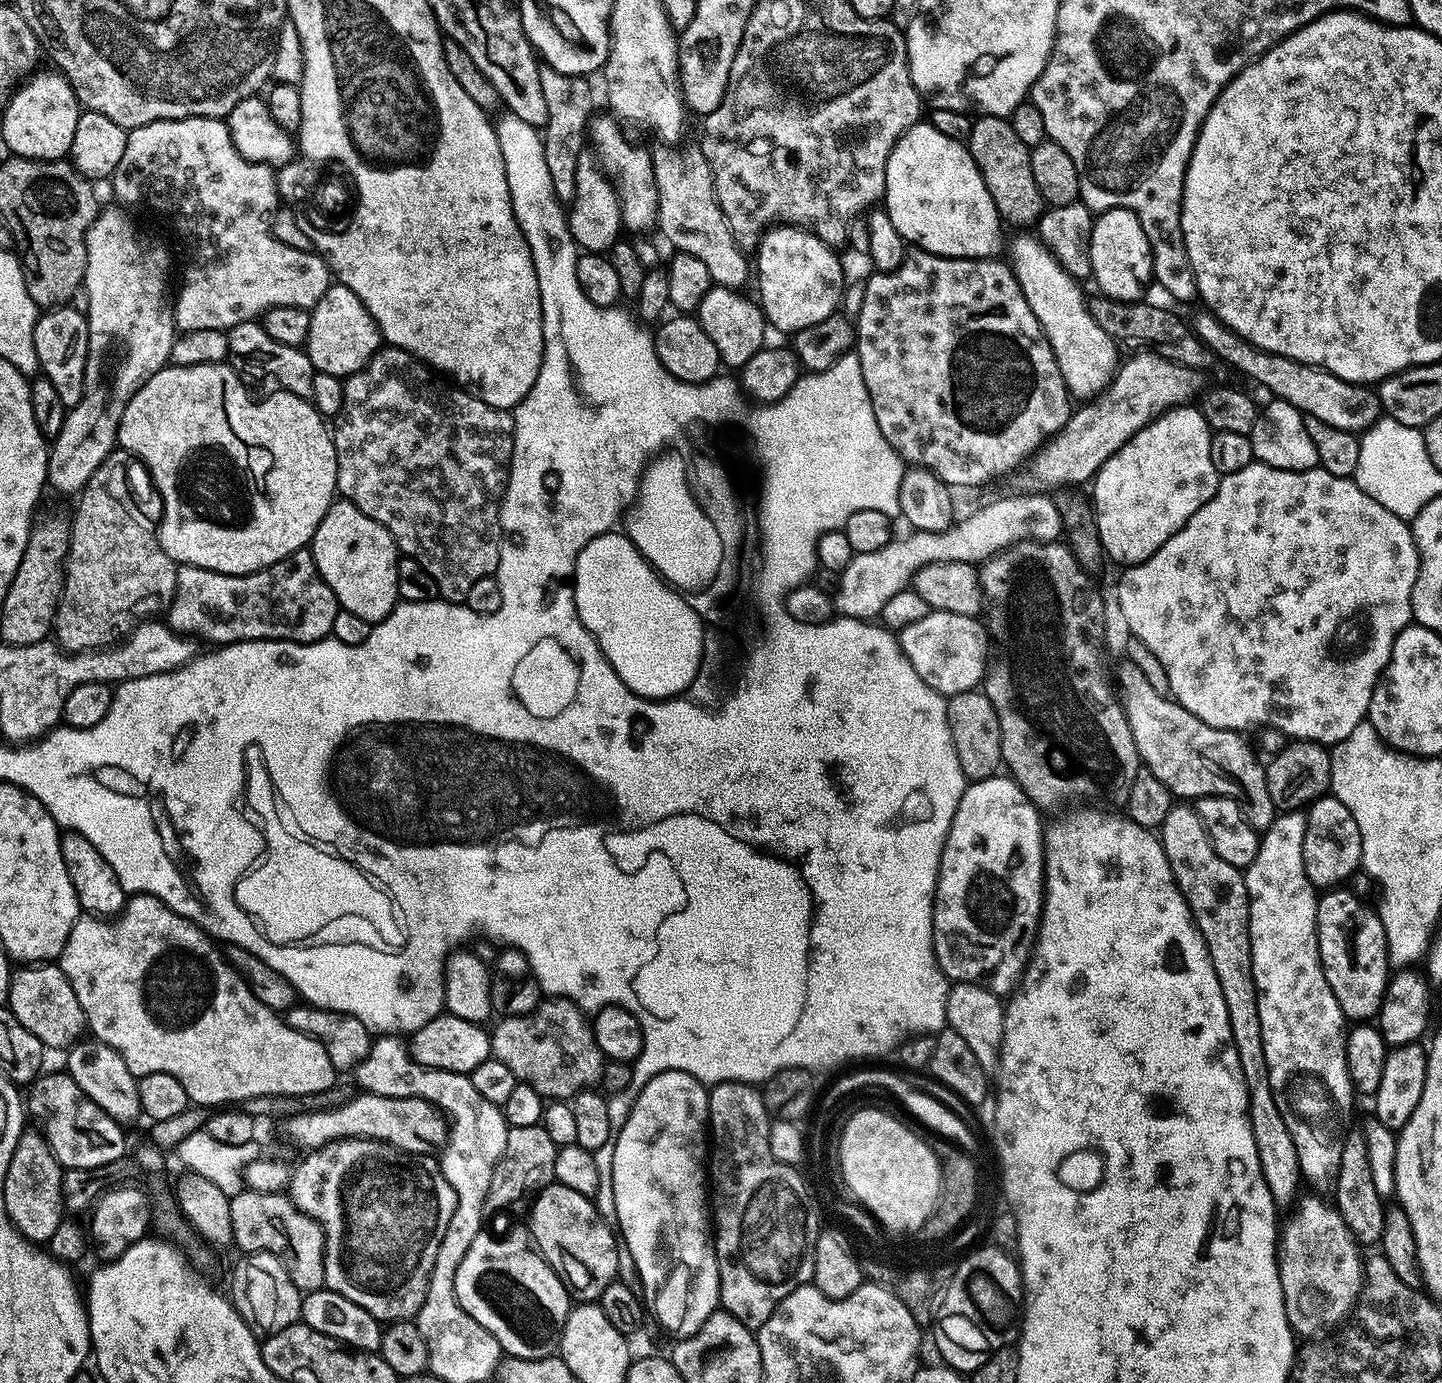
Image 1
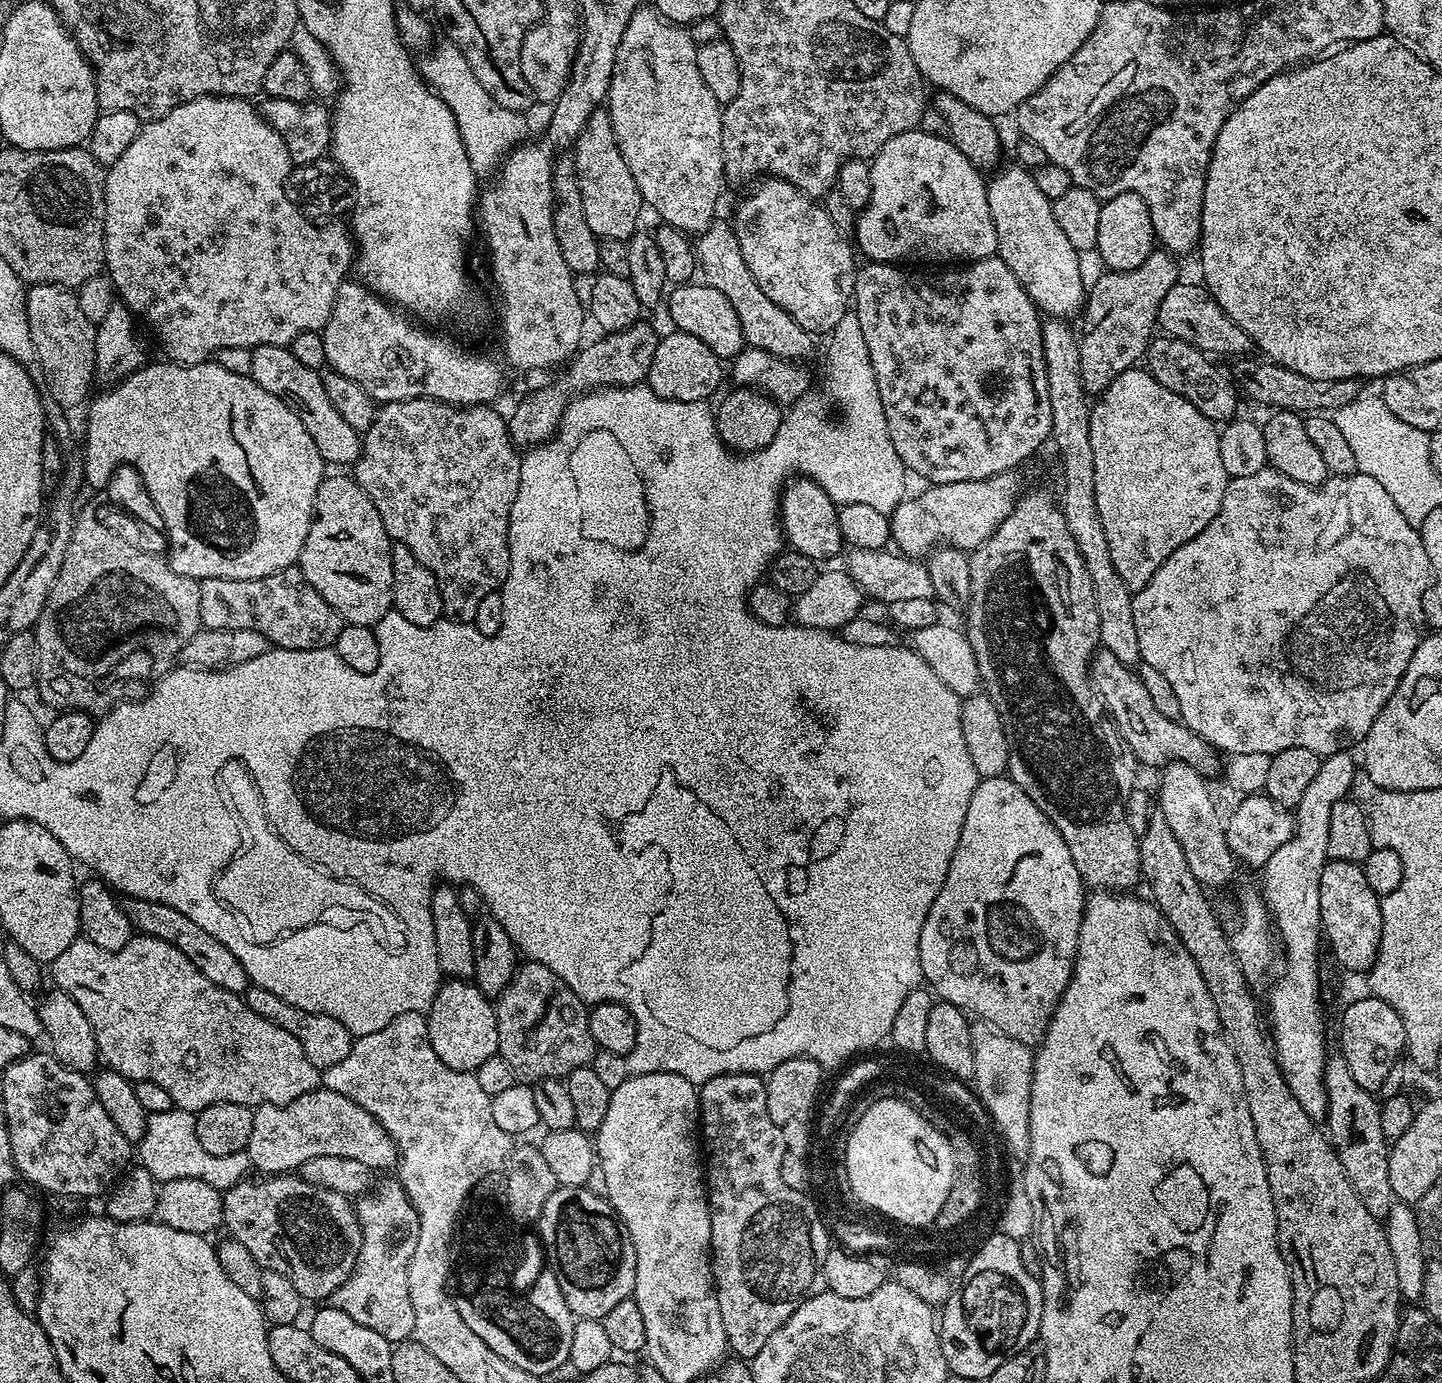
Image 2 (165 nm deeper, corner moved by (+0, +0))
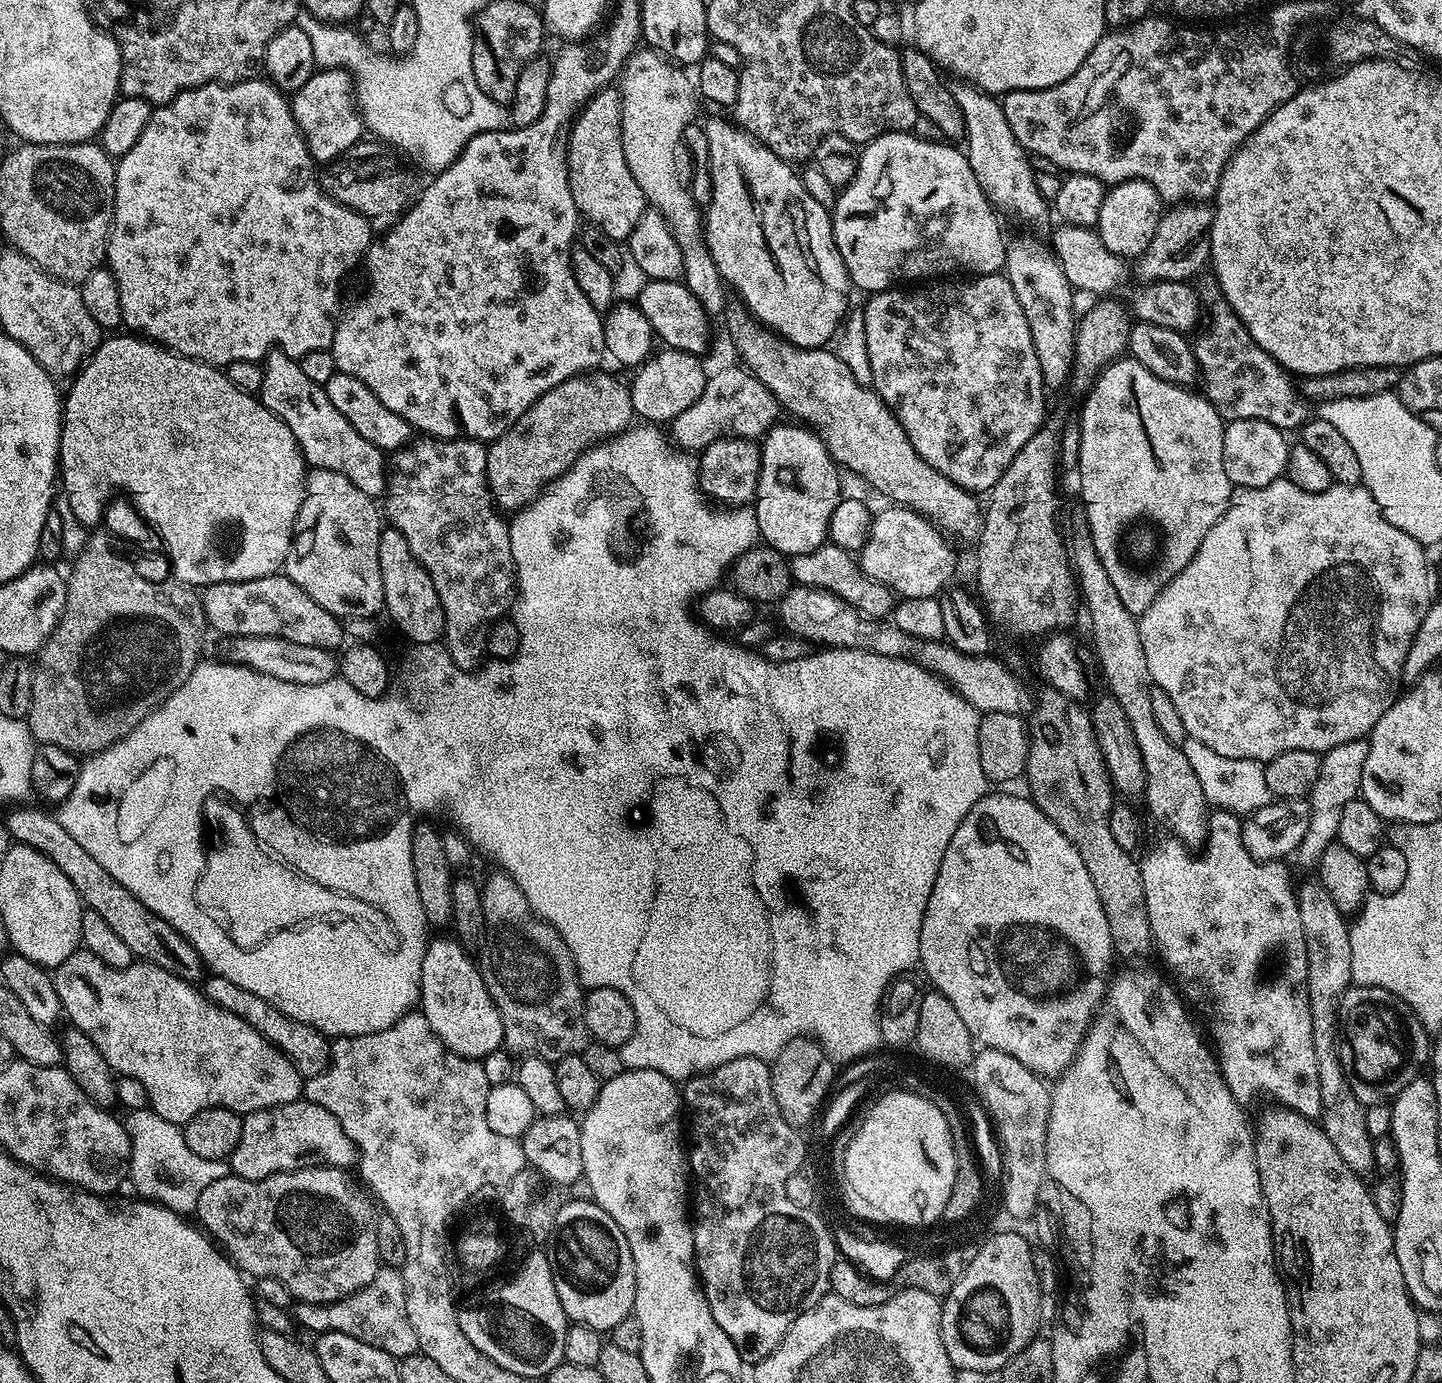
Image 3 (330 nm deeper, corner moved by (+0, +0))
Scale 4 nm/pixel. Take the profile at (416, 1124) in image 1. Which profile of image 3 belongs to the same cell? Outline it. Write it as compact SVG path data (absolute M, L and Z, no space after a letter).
M306 1099L286 1102L282 1106L264 1108L260 1112L249 1112L241 1122L241 1138L230 1157L230 1172L233 1176L241 1176L247 1180L261 1180L279 1172L293 1172L299 1168L343 1168L351 1169L357 1163L358 1153L354 1142L342 1130L338 1118L330 1114L321 1104Z

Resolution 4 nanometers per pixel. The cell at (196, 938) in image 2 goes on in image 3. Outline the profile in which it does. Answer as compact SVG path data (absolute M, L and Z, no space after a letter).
M20 806L9 807L12 809L9 810L8 817L2 820L2 826L9 837L15 843L30 846L50 858L50 862L54 862L54 866L58 866L58 870L62 870L62 874L70 878L83 907L99 914L113 928L114 934L118 934L118 938L122 938L122 942L130 946L137 961L162 966L162 970L170 970L170 974L189 982L199 981L205 975L206 969L200 963L200 955L190 946L188 940L160 916L153 915L137 896L130 894L126 886L118 883L87 850L82 850L82 846L78 846L78 842L70 838L66 826L62 826L62 822L53 813L51 816L40 808L16 807Z

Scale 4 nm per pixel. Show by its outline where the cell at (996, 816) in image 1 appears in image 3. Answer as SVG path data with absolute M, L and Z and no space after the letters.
M1004 790L994 792L984 795L970 814L962 818L962 826L954 830L954 838L950 838L950 846L946 846L942 866L938 866L938 878L934 878L934 890L930 890L930 902L926 902L926 914L922 918L918 964L921 969L924 967L932 983L929 985L950 998L950 1006L958 1010L977 1045L1002 1050L1002 1054L1018 1058L1022 1066L1041 1078L1060 1078L1071 1068L1110 991L1108 979L1112 976L1114 961L1110 922L1106 922L1106 910L1102 910L1098 890L1094 890L1094 882L1090 882L1086 862L1082 862L1080 852L1064 837L1062 830L1058 830L1058 826L1054 826L1054 822L1050 822L1050 818L1046 818L1044 811L1027 795L1007 796Z

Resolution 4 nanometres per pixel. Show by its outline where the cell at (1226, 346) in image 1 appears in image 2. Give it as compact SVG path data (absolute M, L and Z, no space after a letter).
M1177 282L1176 285L1168 291L1166 298L1162 298L1158 324L1167 335L1174 336L1177 340L1181 340L1187 344L1192 344L1195 348L1200 349L1201 352L1211 354L1213 357L1240 355L1240 357L1243 357L1245 354L1248 354L1243 354L1243 352L1253 351L1254 345L1252 339L1246 334L1246 330L1242 330L1242 326L1238 326L1233 320L1228 319L1227 314L1222 310L1222 306L1218 306L1218 302L1212 299L1212 293L1208 291L1203 283L1184 283L1185 282Z

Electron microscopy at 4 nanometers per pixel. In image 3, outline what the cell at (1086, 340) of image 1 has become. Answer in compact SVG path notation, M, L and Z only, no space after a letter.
M959 78L949 83L948 89L962 112L968 165L970 170L974 170L974 178L984 197L997 209L1014 208L1028 220L1038 219L1046 208L1046 201L1042 194L1038 194L1038 186L1034 186L1036 174L1032 170L1029 153L1024 151L1018 138L1014 138L1014 130L1010 130L1010 122L1006 122L1003 103L995 95Z

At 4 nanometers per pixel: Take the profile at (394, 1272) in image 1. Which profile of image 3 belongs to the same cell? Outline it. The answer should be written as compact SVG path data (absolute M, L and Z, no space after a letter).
M381 1267L370 1286L358 1290L344 1300L335 1300L332 1304L296 1302L290 1311L295 1323L301 1329L309 1328L312 1334L350 1334L362 1342L370 1342L370 1346L378 1346L378 1350L386 1350L386 1354L397 1358L417 1355L418 1334L414 1334L414 1326L410 1326L410 1314L406 1314L404 1274L395 1268Z

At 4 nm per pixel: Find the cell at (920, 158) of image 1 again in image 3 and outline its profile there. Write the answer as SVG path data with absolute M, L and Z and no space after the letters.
M887 132L876 140L870 140L863 145L858 168L851 181L839 189L836 198L836 207L831 209L832 233L836 239L838 250L842 254L842 262L848 271L848 279L853 289L861 288L864 294L875 294L889 291L899 280L916 280L912 282L924 282L927 276L940 278L943 272L972 272L973 277L990 276L999 273L1004 266L1004 246L1006 235L1000 229L1000 220L995 216L994 206L984 197L983 190L978 186L974 178L974 170L970 170L967 155L960 152L959 147L948 142L931 144L928 140L919 140L912 132Z

